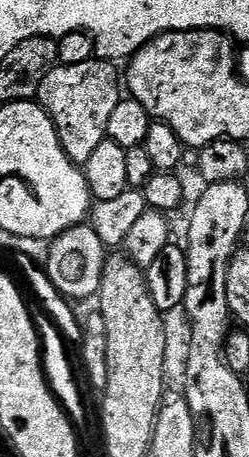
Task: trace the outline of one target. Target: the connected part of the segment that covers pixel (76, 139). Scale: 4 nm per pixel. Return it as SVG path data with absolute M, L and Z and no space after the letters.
M99 57L91 58L69 67L57 65L44 78L38 92L38 102L56 126L62 149L77 165L88 164L96 150L105 146L110 113L114 113L122 98L122 75L116 72L117 64Z

